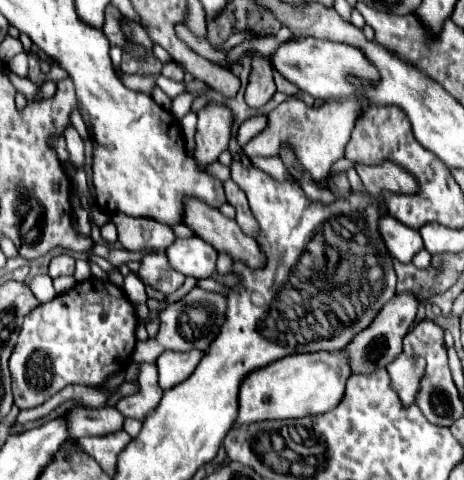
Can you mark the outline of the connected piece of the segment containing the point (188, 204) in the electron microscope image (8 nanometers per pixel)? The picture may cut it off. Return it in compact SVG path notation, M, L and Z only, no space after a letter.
M188 198L184 202L184 216L182 216L182 224L186 224L194 236L202 238L204 242L212 244L218 252L228 252L232 256L232 260L244 262L250 268L262 268L264 266L264 254L260 250L260 246L256 244L256 240L252 236L246 236L240 226L236 224L236 220L230 220L226 216L220 214L218 208L210 208L208 204L200 202L200 200L192 200Z

